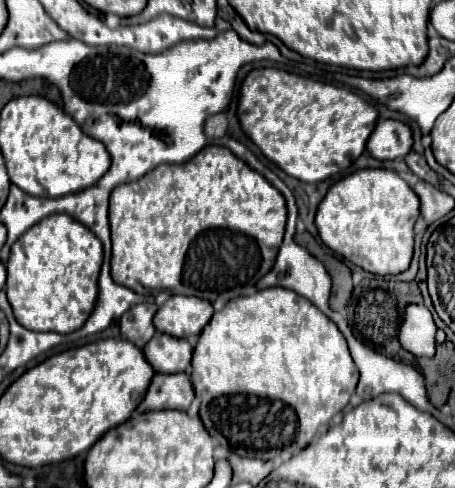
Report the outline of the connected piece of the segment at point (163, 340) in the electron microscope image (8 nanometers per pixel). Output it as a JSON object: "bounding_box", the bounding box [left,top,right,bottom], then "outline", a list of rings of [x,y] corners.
{"bounding_box":[143,332,193,372],"outline":[[[157,332],[143,348],[143,354],[155,372],[187,372],[191,366],[193,346],[187,340],[175,340]]]}

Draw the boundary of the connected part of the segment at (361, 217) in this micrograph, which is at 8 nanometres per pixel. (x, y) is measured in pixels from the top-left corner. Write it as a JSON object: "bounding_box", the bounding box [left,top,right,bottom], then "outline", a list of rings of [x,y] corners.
{"bounding_box":[315,168,419,274],"outline":[[[365,168],[337,180],[317,206],[315,226],[321,242],[355,266],[375,274],[399,274],[413,256],[413,226],[419,218],[419,198],[397,172]]]}

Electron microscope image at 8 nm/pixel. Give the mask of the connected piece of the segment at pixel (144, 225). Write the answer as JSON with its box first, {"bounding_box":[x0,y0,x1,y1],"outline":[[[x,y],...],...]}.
{"bounding_box":[111,144,285,302],"outline":[[[209,144],[183,164],[159,164],[141,180],[121,184],[111,192],[111,278],[129,288],[133,280],[137,280],[151,290],[175,290],[175,294],[197,296],[209,302],[215,302],[217,296],[233,300],[255,294],[257,280],[261,280],[275,262],[275,252],[285,232],[285,214],[285,200],[277,188],[237,160],[227,148]]]}

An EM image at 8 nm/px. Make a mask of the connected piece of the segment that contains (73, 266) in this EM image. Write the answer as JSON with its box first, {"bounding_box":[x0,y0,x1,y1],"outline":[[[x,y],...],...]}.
{"bounding_box":[5,214,103,334],"outline":[[[65,214],[43,218],[11,246],[5,292],[15,320],[39,332],[69,334],[79,330],[95,308],[101,262],[103,246],[89,228]]]}

